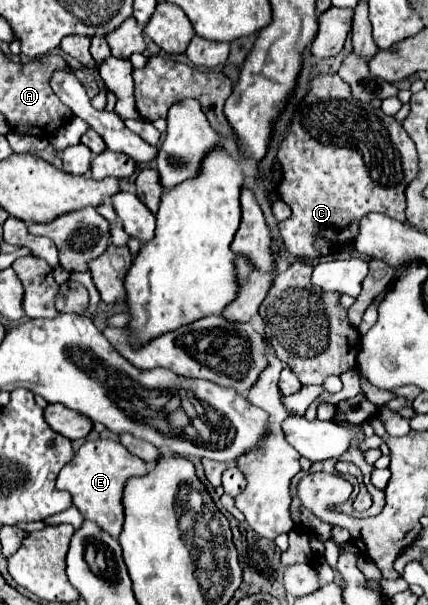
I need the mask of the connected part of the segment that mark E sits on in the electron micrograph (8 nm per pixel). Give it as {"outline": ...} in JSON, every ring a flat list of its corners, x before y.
{"outline":[[99,439,99,441,87,441,81,445,73,461,61,469,57,477,57,487,71,493,73,505,81,511,85,519,95,521,101,529,111,533,111,537,119,537,123,529,121,495,123,495,125,481,133,475,145,475,145,473,147,473,147,463,131,455,119,441]]}

